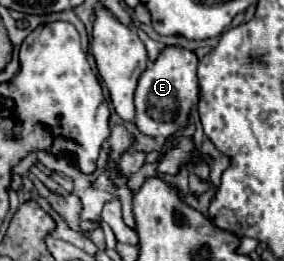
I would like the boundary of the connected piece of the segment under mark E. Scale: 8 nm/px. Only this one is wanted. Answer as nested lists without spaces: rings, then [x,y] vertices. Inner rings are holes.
[[[169,46],[159,58],[149,66],[141,78],[135,92],[135,108],[137,118],[135,124],[139,132],[151,138],[169,138],[183,124],[187,124],[187,114],[197,106],[199,86],[197,86],[197,56],[191,50]],[[181,114],[181,116],[179,116]]]

